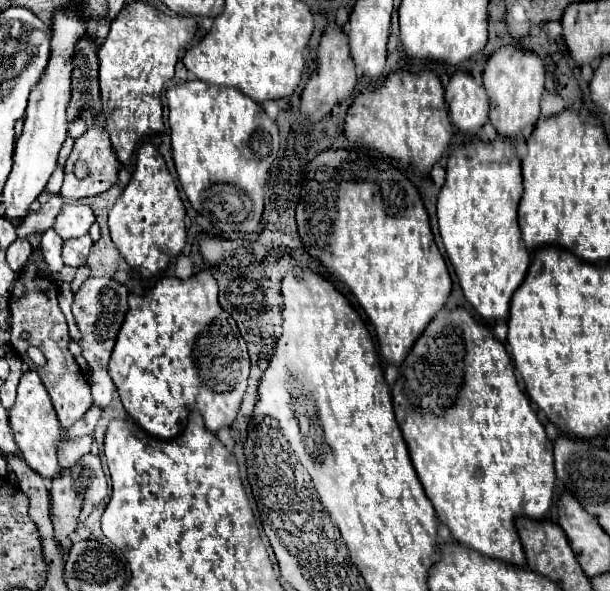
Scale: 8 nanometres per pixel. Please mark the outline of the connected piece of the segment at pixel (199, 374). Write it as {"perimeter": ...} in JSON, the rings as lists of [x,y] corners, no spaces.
{"perimeter":[[[201,271],[187,281],[163,277],[145,297],[129,295],[129,311],[117,335],[109,375],[129,417],[157,439],[169,441],[177,437],[187,425],[189,411],[199,411],[211,433],[217,433],[221,427],[231,427],[247,389],[249,355],[237,323],[219,307],[213,275]]]}

